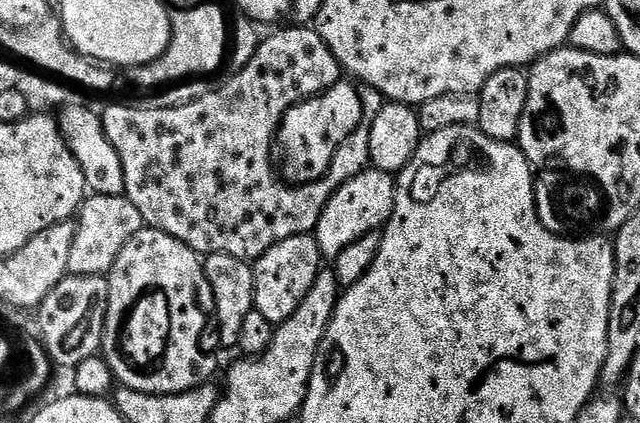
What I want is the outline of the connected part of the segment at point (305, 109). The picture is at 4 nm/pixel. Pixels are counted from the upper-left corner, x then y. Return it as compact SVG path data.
M343 81L332 87L324 97L313 100L309 105L293 104L285 116L287 120L284 124L283 141L286 141L286 174L290 181L305 181L322 173L334 148L337 148L339 142L346 138L347 133L355 128L362 114L356 96L350 92L346 81Z

